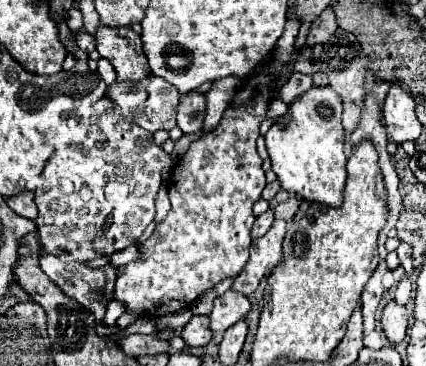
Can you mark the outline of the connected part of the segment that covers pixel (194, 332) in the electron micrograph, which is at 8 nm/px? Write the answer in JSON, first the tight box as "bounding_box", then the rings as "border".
{"bounding_box":[180,315,212,347],"border":[[[194,315],[184,325],[180,337],[188,347],[204,347],[212,339],[212,331],[208,327],[208,315]]]}

